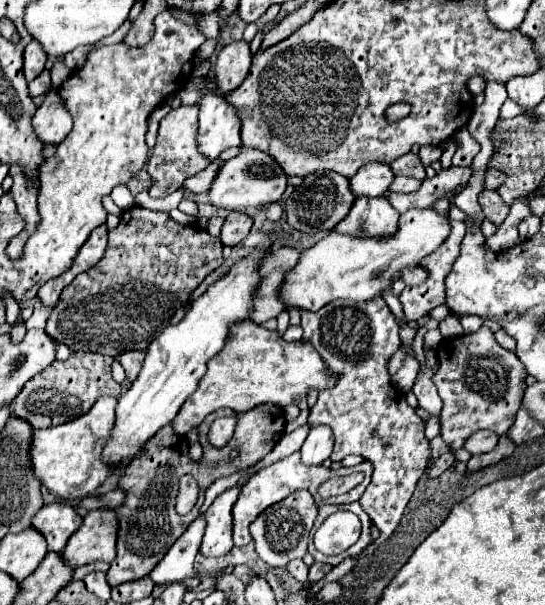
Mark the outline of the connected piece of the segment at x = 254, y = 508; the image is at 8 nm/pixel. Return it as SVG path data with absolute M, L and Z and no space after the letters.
M294 452L294 454L290 454L288 458L282 458L282 460L278 460L278 462L274 462L274 464L270 464L270 466L266 466L266 468L262 468L258 474L254 474L244 486L242 486L242 492L240 492L240 496L238 496L238 500L236 500L236 504L234 504L234 510L232 510L232 514L234 514L234 546L246 546L250 540L252 540L252 536L250 536L250 532L248 532L248 526L250 526L250 522L254 520L254 518L258 518L258 514L262 512L262 510L266 510L268 506L272 506L274 502L280 502L282 498L286 498L286 496L290 496L292 492L296 492L296 490L308 490L312 496L314 496L314 500L316 500L316 504L318 506L322 506L326 500L324 498L320 498L318 496L318 486L322 484L322 482L326 482L328 478L334 478L334 476L346 476L346 474L352 474L352 472L364 472L364 482L360 484L360 486L356 486L356 490L352 490L352 492L364 492L366 490L366 486L368 486L368 482L370 482L370 476L372 476L372 464L370 462L362 462L362 464L358 464L358 466L352 466L352 468L338 468L338 470L332 470L332 468L326 468L326 466L306 466L306 464L302 464L302 460L300 460L300 452Z

